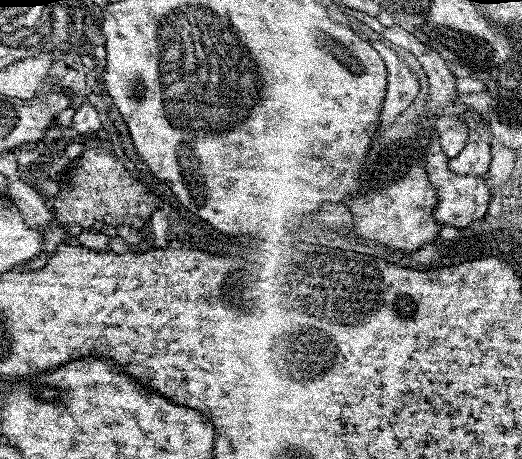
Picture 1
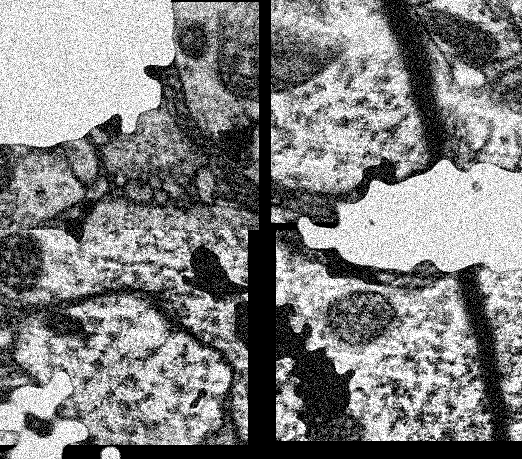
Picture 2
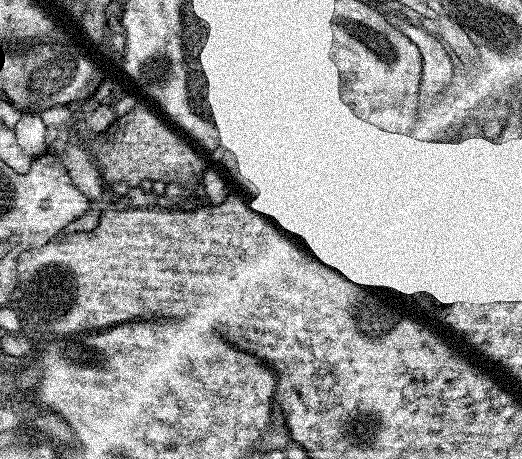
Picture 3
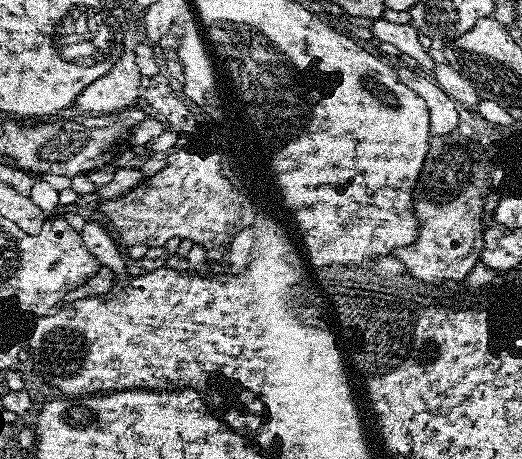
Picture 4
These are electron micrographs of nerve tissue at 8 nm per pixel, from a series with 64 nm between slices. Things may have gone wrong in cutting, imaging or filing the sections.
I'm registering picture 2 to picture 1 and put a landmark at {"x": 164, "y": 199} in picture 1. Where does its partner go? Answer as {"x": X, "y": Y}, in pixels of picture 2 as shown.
{"x": 211, "y": 156}

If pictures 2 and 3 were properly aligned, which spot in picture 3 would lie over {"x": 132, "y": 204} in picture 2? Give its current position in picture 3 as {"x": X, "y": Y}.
{"x": 139, "y": 211}

